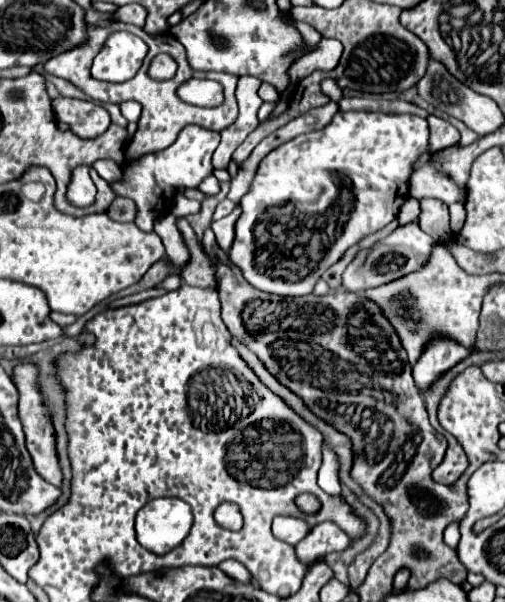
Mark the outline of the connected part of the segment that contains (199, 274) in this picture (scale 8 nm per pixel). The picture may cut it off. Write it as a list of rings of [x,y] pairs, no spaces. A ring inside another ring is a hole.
[[[185,217],[177,219],[177,229],[181,231],[183,243],[187,245],[187,251],[189,251],[189,261],[181,267],[181,279],[189,285],[215,289],[217,281],[215,281],[215,271],[213,271],[211,259],[203,253],[201,243],[197,241],[197,237],[195,237],[195,233]]]

